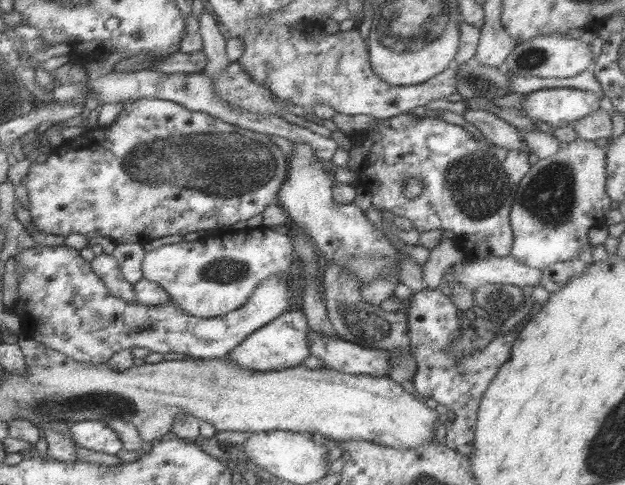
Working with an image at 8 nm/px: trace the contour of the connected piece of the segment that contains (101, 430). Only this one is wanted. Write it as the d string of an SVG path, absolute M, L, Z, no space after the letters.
M87 420L73 423L73 439L79 447L96 450L107 454L117 454L125 448L120 435L101 420Z

